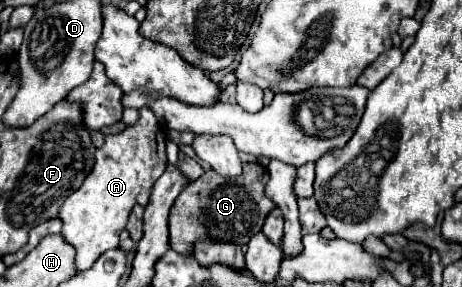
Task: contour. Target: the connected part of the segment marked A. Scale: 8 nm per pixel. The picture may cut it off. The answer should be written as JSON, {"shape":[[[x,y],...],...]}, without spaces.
{"shape":[[[149,107],[139,109],[139,121],[121,133],[105,135],[103,147],[95,151],[95,167],[85,183],[65,199],[59,211],[63,221],[61,235],[77,251],[77,271],[89,269],[95,259],[119,245],[119,233],[129,221],[129,213],[135,205],[147,205],[153,183],[167,165],[165,153],[165,127]]]}

